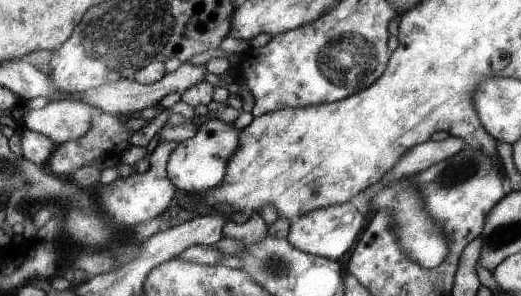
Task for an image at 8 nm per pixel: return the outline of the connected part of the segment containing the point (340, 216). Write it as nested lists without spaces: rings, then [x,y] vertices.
[[[348,201],[337,205],[320,207],[293,219],[290,222],[287,240],[294,248],[302,252],[338,261],[338,258],[344,252],[348,252],[355,245],[354,242],[361,236],[362,228],[364,228],[362,212]]]

